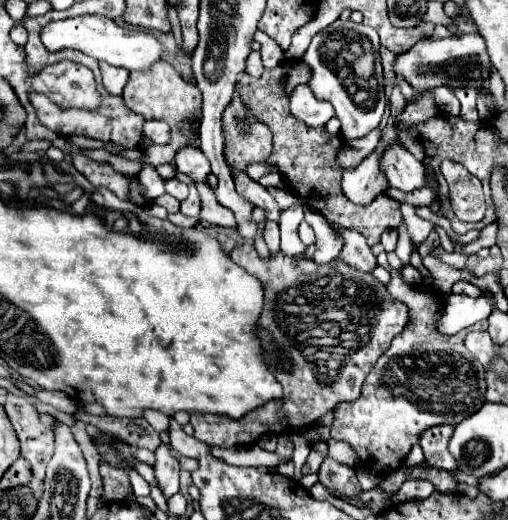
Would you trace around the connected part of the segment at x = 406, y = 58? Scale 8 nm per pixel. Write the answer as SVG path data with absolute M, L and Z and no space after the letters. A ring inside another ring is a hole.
M467 34L459 38L441 38L441 40L421 40L409 52L395 58L393 70L401 74L417 92L433 90L437 86L453 84L455 88L475 88L481 90L491 76L491 62L485 50L485 42L479 34ZM483 72L483 86L481 86Z

